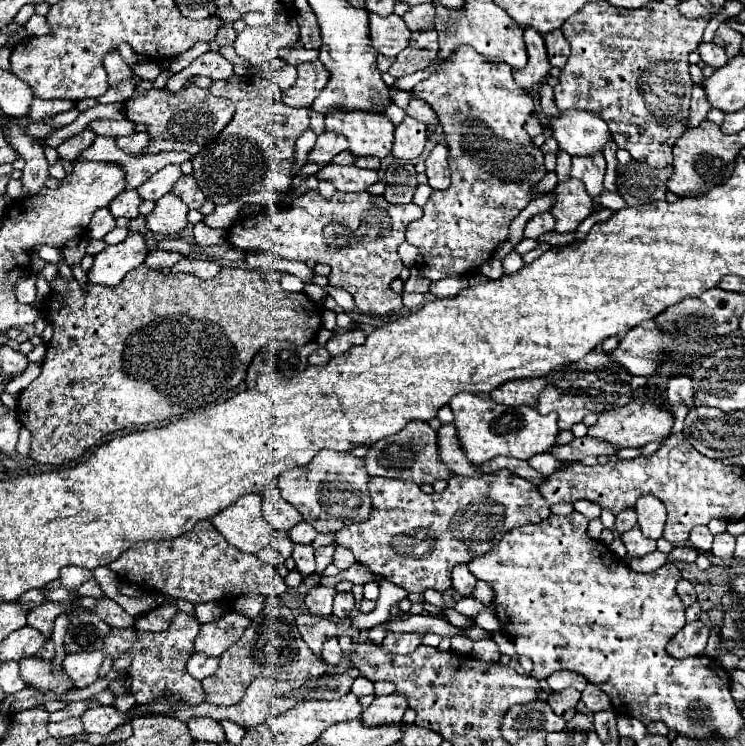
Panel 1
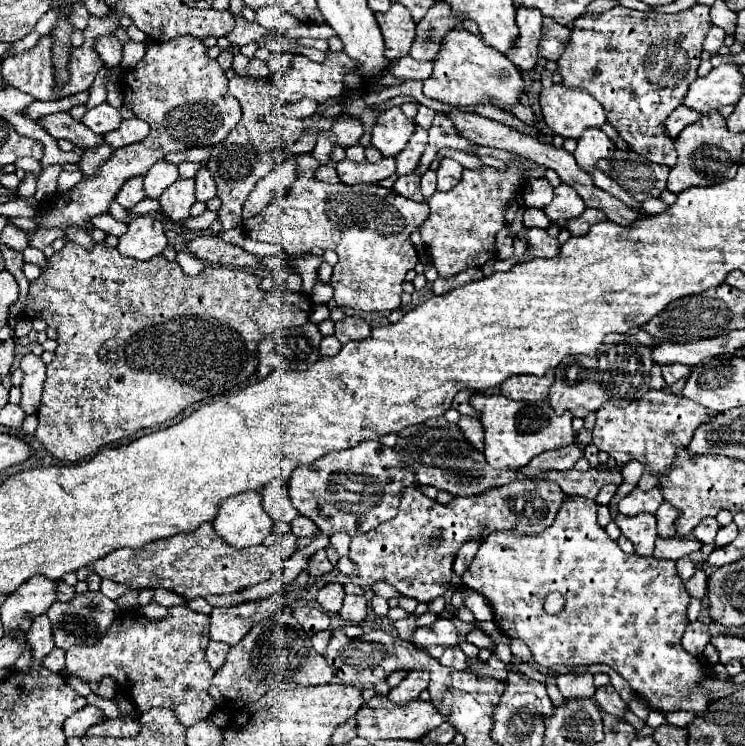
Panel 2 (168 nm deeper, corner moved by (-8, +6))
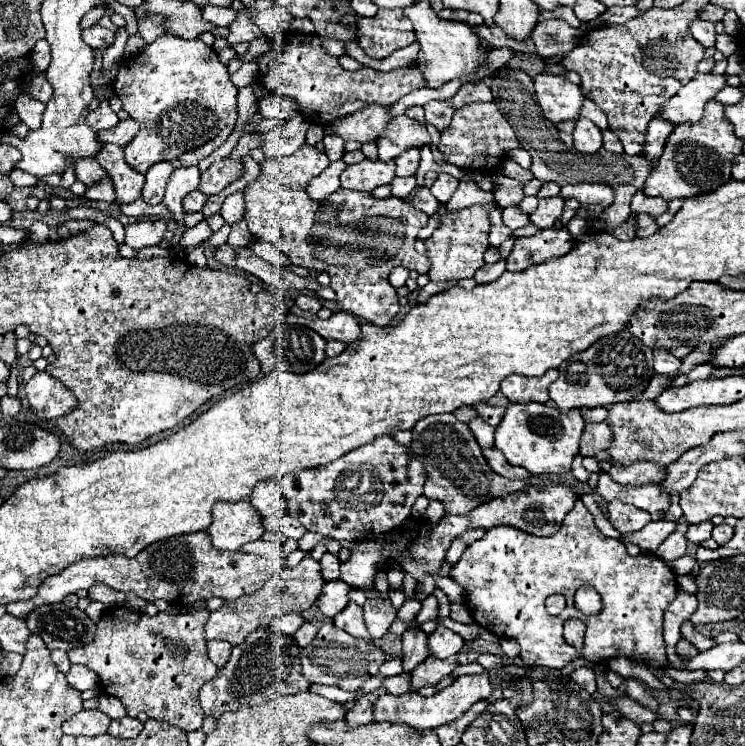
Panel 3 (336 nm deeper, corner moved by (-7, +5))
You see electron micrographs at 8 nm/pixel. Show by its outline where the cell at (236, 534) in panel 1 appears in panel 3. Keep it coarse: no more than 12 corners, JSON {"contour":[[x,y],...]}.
{"contour":[[248,501],[216,503],[206,531],[216,549],[260,539],[262,517]]}

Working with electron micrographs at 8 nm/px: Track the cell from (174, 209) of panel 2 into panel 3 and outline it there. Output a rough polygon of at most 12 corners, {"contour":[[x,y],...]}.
{"contour":[[178,167],[168,179],[164,205],[182,225],[182,199],[200,183],[198,167]]}

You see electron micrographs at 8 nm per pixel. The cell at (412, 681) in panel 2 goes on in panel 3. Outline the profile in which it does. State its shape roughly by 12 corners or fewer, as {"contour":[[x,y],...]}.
{"contour":[[430,655],[412,671],[412,689],[438,685],[458,665]]}

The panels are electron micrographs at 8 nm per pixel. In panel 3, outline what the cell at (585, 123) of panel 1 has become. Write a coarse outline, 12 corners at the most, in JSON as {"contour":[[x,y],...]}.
{"contour":[[540,73],[534,89],[554,125],[578,117],[584,95],[562,75]]}

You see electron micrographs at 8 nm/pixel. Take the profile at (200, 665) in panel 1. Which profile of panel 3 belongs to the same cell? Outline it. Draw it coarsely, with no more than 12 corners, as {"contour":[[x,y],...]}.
{"contour":[[208,641],[208,657],[218,667],[230,659],[232,645]]}

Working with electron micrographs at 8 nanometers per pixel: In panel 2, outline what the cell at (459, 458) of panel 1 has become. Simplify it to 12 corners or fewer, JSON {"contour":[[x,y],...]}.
{"contour":[[461,416],[459,428],[475,450],[483,450],[483,426]]}

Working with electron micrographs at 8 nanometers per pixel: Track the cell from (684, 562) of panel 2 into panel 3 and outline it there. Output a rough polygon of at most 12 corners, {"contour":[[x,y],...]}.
{"contour":[[674,531],[656,549],[658,559],[672,563],[686,555],[688,540]]}

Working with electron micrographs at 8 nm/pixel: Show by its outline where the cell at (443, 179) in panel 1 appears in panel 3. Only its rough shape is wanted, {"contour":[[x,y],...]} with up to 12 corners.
{"contour":[[440,173],[430,193],[448,203],[458,187],[458,179]]}

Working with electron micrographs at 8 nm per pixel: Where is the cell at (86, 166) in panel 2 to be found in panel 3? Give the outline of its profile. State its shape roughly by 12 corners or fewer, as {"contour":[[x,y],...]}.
{"contour":[[110,179],[86,189],[90,201],[114,203]]}

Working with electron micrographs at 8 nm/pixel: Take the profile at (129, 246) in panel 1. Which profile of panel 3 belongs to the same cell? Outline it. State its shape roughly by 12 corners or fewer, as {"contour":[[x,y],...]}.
{"contour":[[164,219],[126,225],[126,245],[158,245],[166,233]]}

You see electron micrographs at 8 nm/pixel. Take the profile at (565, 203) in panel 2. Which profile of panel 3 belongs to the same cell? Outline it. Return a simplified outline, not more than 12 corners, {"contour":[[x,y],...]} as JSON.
{"contour":[[562,197],[540,199],[530,223],[552,227],[564,209]]}

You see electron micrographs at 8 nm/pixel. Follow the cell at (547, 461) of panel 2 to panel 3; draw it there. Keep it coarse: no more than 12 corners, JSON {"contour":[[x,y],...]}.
{"contour":[[496,447],[482,449],[488,465],[506,479],[532,477],[522,467],[506,463]]}

